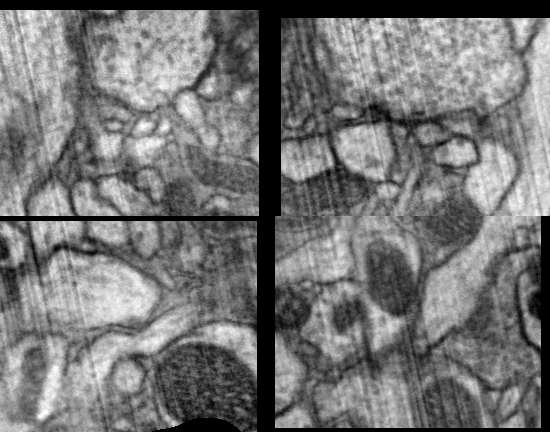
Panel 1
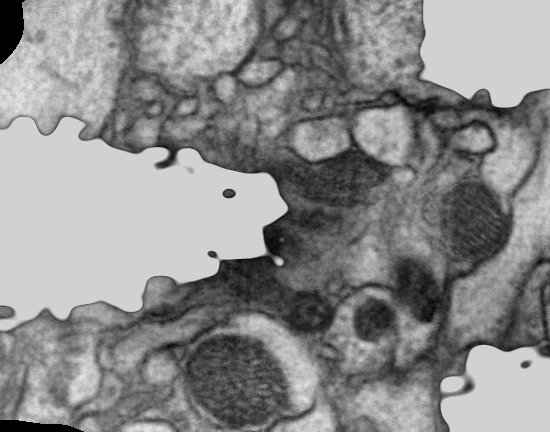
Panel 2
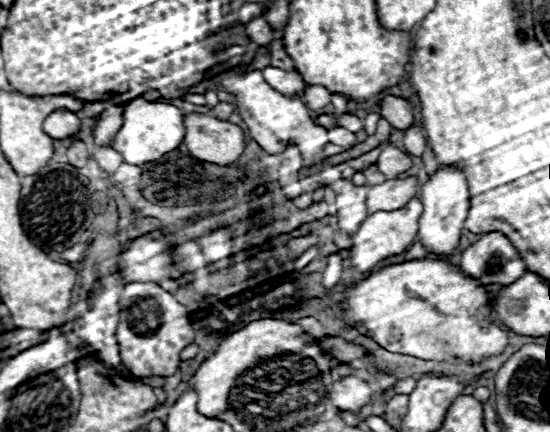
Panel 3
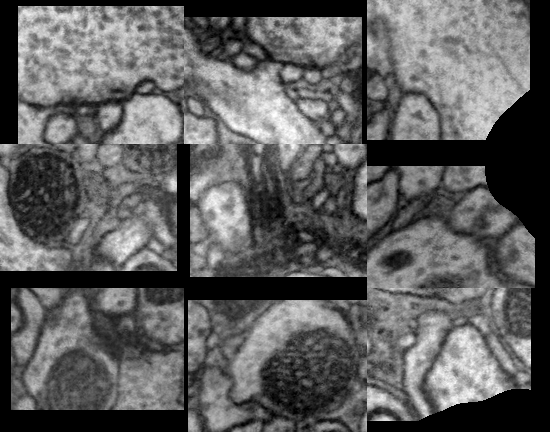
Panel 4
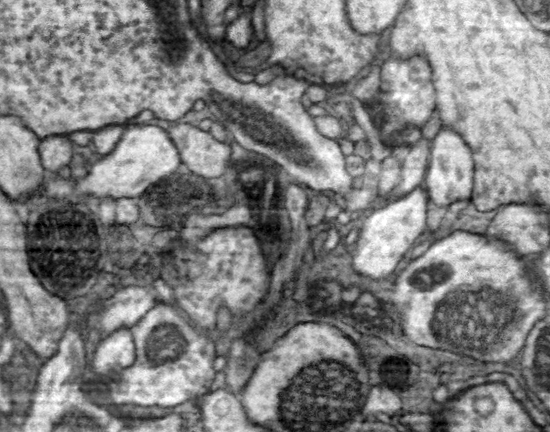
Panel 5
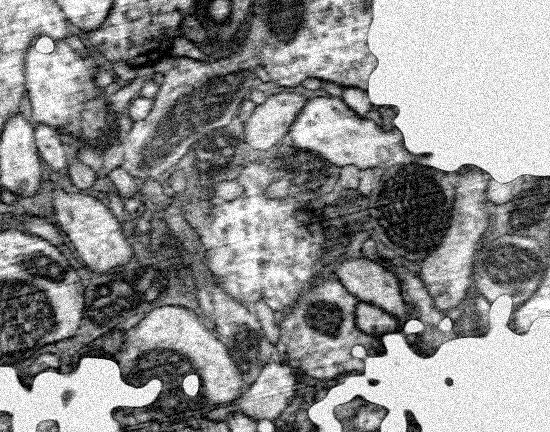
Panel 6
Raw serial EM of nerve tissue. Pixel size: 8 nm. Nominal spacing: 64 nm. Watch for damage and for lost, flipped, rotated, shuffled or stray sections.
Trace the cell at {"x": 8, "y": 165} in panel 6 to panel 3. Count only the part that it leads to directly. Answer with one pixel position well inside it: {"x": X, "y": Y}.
{"x": 446, "y": 197}

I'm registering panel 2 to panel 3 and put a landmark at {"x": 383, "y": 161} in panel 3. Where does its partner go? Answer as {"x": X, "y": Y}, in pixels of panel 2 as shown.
{"x": 153, "y": 140}

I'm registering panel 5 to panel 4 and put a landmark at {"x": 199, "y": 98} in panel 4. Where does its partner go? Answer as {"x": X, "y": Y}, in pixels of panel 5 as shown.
{"x": 219, "y": 118}

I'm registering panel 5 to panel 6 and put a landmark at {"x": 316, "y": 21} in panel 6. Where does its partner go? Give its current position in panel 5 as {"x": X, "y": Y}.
{"x": 141, "y": 55}

